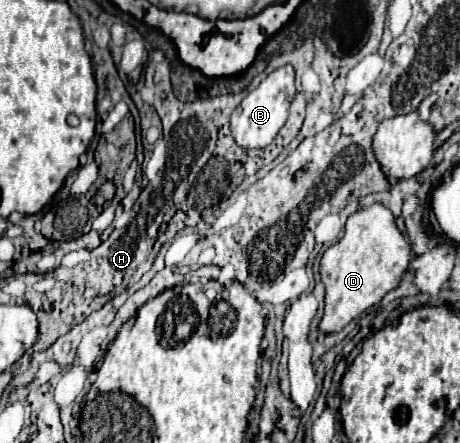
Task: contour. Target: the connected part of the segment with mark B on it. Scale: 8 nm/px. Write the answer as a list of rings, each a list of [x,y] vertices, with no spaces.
[[[282,66],[272,74],[268,74],[268,78],[264,78],[260,86],[252,90],[242,100],[242,104],[232,112],[232,136],[236,144],[244,150],[268,146],[278,136],[280,128],[286,124],[288,108],[290,108],[290,102],[294,100],[294,94],[296,94],[296,86],[294,86],[292,66]]]

